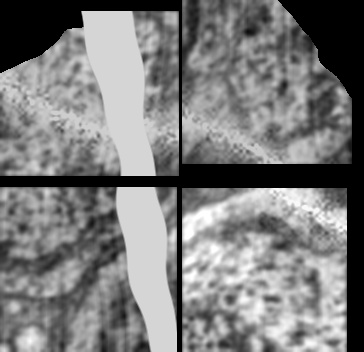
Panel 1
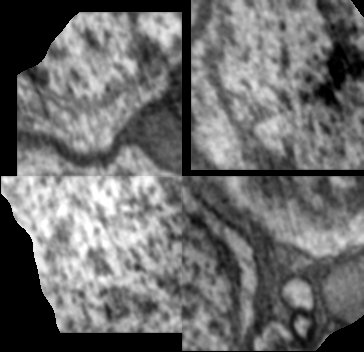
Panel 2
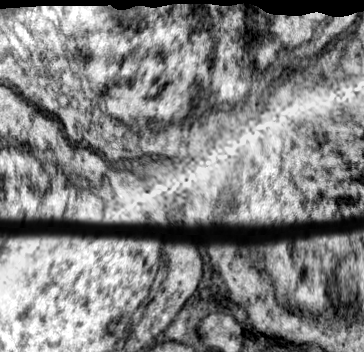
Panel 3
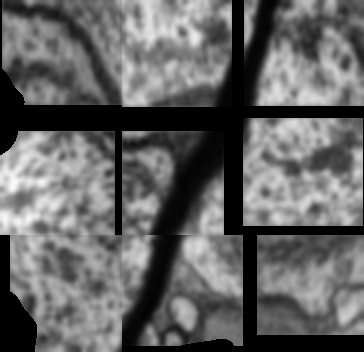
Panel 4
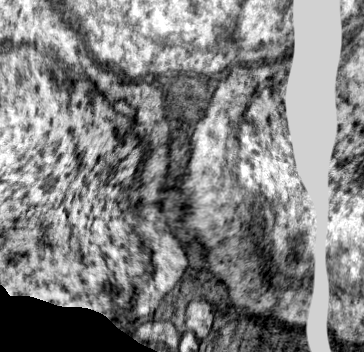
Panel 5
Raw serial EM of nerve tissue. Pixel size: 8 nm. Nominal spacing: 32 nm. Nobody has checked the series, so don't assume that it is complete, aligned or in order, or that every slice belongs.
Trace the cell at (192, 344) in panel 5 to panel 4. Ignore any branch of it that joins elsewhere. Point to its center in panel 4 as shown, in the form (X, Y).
(173, 341)

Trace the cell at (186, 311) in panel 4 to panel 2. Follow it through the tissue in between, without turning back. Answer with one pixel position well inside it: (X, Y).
(297, 293)

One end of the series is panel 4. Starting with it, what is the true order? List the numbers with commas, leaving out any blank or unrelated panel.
4, 2, 5, 1, 3

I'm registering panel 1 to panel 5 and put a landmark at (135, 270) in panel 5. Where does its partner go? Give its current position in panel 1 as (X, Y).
(29, 261)

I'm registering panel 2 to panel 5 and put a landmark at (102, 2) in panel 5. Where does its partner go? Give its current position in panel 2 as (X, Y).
(53, 109)

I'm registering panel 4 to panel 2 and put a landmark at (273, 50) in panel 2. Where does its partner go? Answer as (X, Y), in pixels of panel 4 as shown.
(273, 99)

